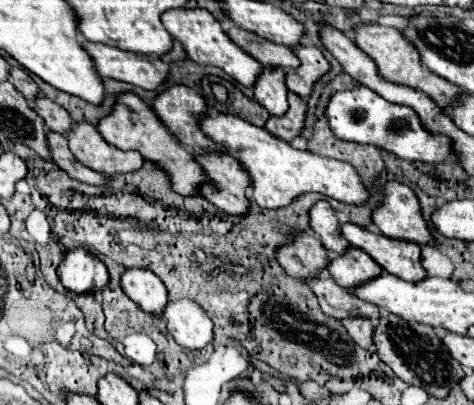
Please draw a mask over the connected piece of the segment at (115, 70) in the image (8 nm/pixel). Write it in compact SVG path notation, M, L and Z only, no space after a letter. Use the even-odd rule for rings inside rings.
M86 42L84 48L90 52L102 78L114 78L144 90L156 90L170 74L170 66L156 56L124 52L96 42Z

